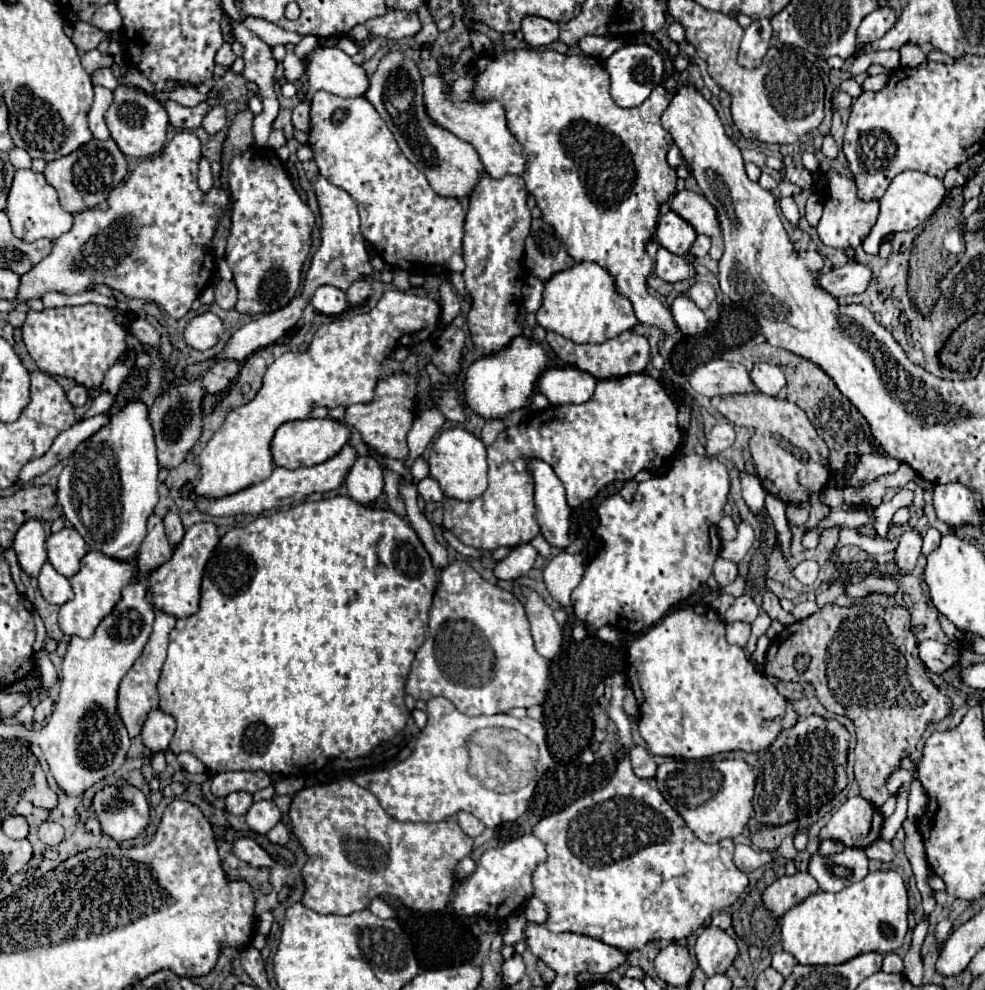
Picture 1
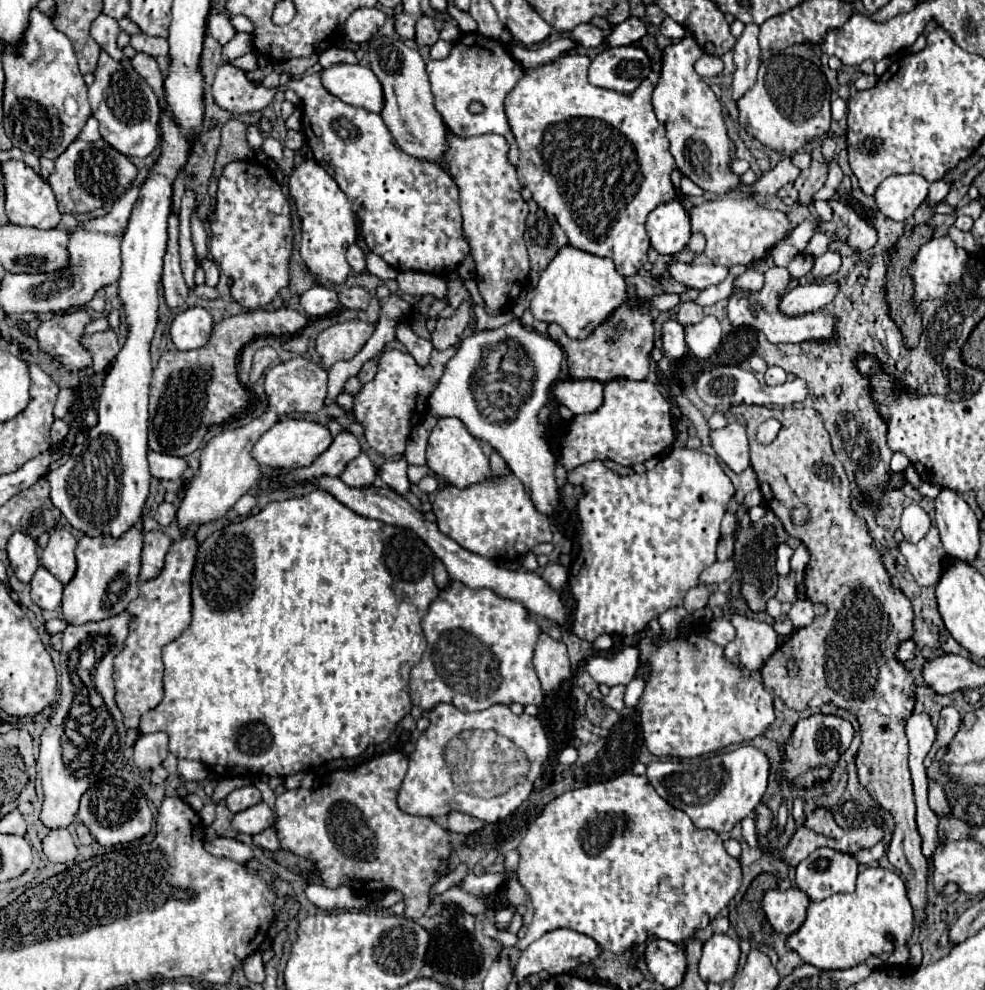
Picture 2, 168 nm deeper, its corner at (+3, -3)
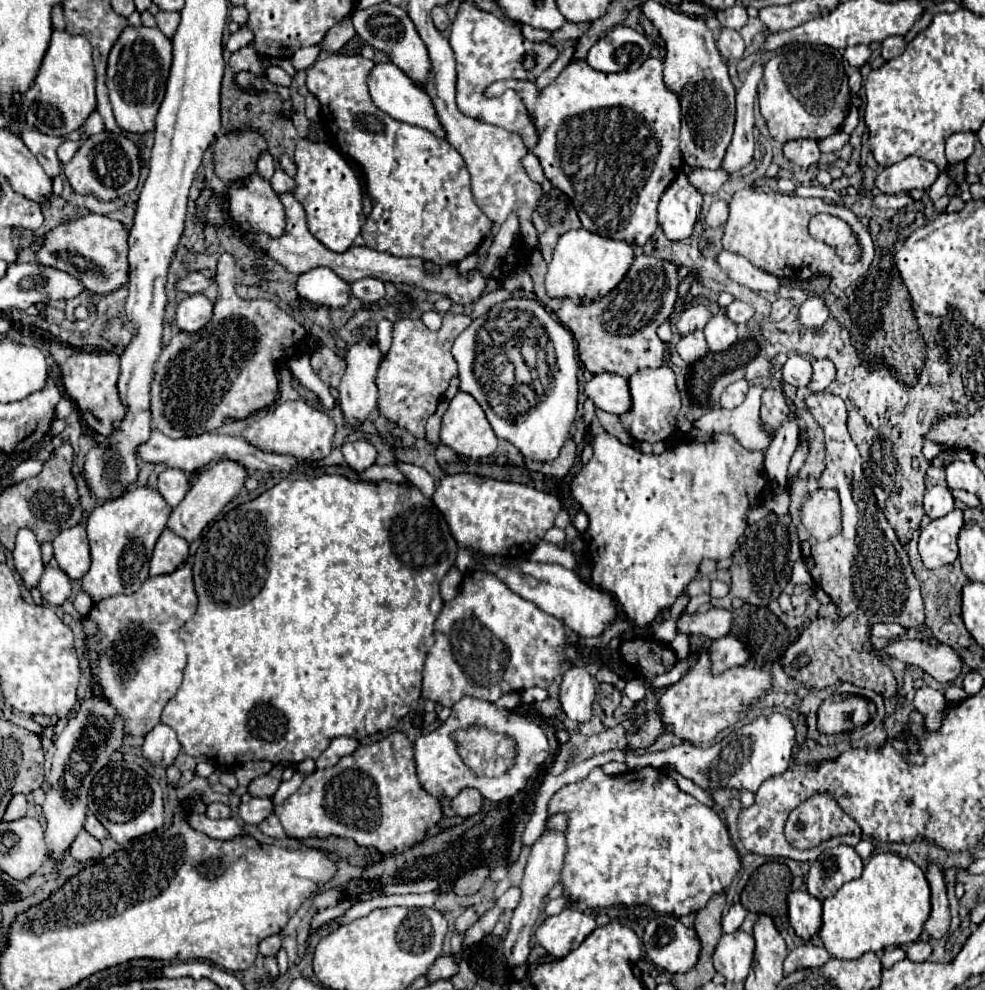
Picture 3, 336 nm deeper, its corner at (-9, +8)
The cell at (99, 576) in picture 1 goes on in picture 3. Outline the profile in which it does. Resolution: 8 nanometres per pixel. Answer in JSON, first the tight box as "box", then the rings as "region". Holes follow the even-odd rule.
{"box":[81,486,171,602],"region":[[[133,486],[121,498],[111,498],[89,514],[87,536],[91,542],[91,568],[81,584],[93,602],[117,594],[133,594],[141,588],[149,576],[149,560],[169,514],[171,506],[151,486]]]}

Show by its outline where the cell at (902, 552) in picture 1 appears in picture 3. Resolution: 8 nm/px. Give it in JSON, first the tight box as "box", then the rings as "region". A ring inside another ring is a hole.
{"box":[925,484,955,518],"region":[[[935,484],[927,494],[925,494],[925,512],[929,518],[941,518],[945,514],[949,514],[955,506],[953,506],[953,496],[951,490],[947,486],[939,486]]]}

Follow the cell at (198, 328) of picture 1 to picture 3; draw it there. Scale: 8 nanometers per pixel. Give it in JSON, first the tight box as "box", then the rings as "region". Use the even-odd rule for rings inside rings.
{"box":[175,294,213,332],"region":[[[193,294],[179,302],[175,324],[183,332],[197,332],[211,320],[211,316],[213,316],[213,302],[209,302],[201,294]]]}

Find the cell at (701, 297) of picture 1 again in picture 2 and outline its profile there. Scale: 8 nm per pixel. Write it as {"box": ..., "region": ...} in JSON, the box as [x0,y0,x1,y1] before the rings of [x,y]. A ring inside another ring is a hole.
{"box":[677,301,705,325],"region":[[[683,301],[683,303],[679,303],[677,321],[679,321],[681,325],[693,325],[693,323],[699,323],[703,317],[705,317],[703,307],[697,305],[695,301]]]}

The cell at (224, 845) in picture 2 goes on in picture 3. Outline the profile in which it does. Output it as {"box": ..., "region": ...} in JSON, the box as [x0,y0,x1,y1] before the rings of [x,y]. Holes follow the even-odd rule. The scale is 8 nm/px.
{"box":[187,812,243,840],"region":[[[189,812],[187,814],[187,822],[193,830],[199,830],[203,834],[207,834],[209,838],[217,838],[217,840],[231,840],[237,836],[243,836],[243,828],[239,826],[237,820],[233,818],[225,818],[225,820],[211,820],[205,814],[195,814]]]}

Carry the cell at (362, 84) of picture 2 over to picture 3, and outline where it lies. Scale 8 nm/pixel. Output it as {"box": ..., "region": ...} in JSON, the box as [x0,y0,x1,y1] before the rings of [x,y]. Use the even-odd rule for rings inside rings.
{"box":[369,62,445,138],"region":[[[387,62],[387,64],[375,64],[375,68],[371,70],[369,74],[369,92],[371,92],[371,98],[375,102],[375,106],[383,112],[387,112],[391,118],[399,120],[399,122],[405,122],[405,124],[413,124],[413,126],[419,126],[419,128],[425,128],[429,130],[431,134],[437,134],[437,138],[445,138],[445,130],[441,126],[441,120],[435,112],[435,106],[433,106],[433,100],[431,96],[419,88],[403,70],[399,70],[393,62]]]}

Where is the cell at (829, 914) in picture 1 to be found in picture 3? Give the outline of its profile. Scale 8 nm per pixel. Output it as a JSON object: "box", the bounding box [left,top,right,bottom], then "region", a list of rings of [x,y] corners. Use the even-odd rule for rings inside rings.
{"box":[819,854,931,960],"region":[[[873,854],[861,878],[851,880],[823,902],[823,926],[819,938],[835,958],[853,960],[887,946],[915,942],[931,912],[931,888],[925,872],[897,854]]]}

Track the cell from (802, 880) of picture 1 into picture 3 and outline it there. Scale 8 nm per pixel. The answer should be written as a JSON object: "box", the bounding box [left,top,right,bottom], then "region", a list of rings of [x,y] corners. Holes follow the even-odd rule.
{"box":[789,892,821,940],"region":[[[791,892],[789,894],[789,922],[795,934],[803,940],[809,940],[821,930],[821,902],[809,892]]]}

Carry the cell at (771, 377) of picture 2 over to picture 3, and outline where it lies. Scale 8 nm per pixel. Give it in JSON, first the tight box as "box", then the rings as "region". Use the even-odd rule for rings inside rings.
{"box":[783,356,813,388],"region":[[[791,356],[783,366],[783,380],[785,384],[791,384],[795,388],[803,388],[811,382],[813,368],[809,358],[805,356]]]}

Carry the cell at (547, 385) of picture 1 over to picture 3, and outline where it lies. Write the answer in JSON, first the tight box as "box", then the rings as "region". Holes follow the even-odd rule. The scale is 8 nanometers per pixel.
{"box":[585,374,631,414],"region":[[[595,374],[593,380],[585,386],[587,396],[595,402],[597,408],[611,412],[611,414],[625,414],[629,412],[631,398],[629,398],[629,382],[619,374]]]}

